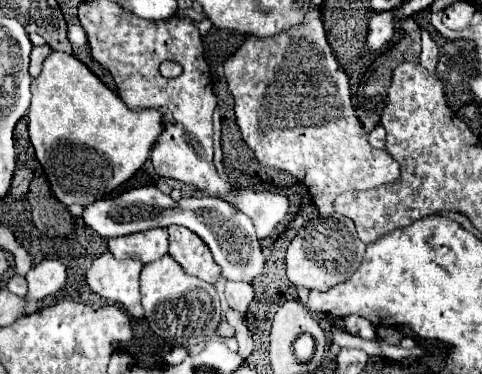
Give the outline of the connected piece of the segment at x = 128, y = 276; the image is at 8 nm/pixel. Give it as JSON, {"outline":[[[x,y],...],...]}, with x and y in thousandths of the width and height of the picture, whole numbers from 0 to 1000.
{"outline":[[[216,674],[191,701],[187,722],[178,727],[178,754],[203,791],[257,824],[266,845],[290,856],[299,850],[286,781],[290,722],[295,706],[286,695],[241,695],[228,684],[228,674]]]}

